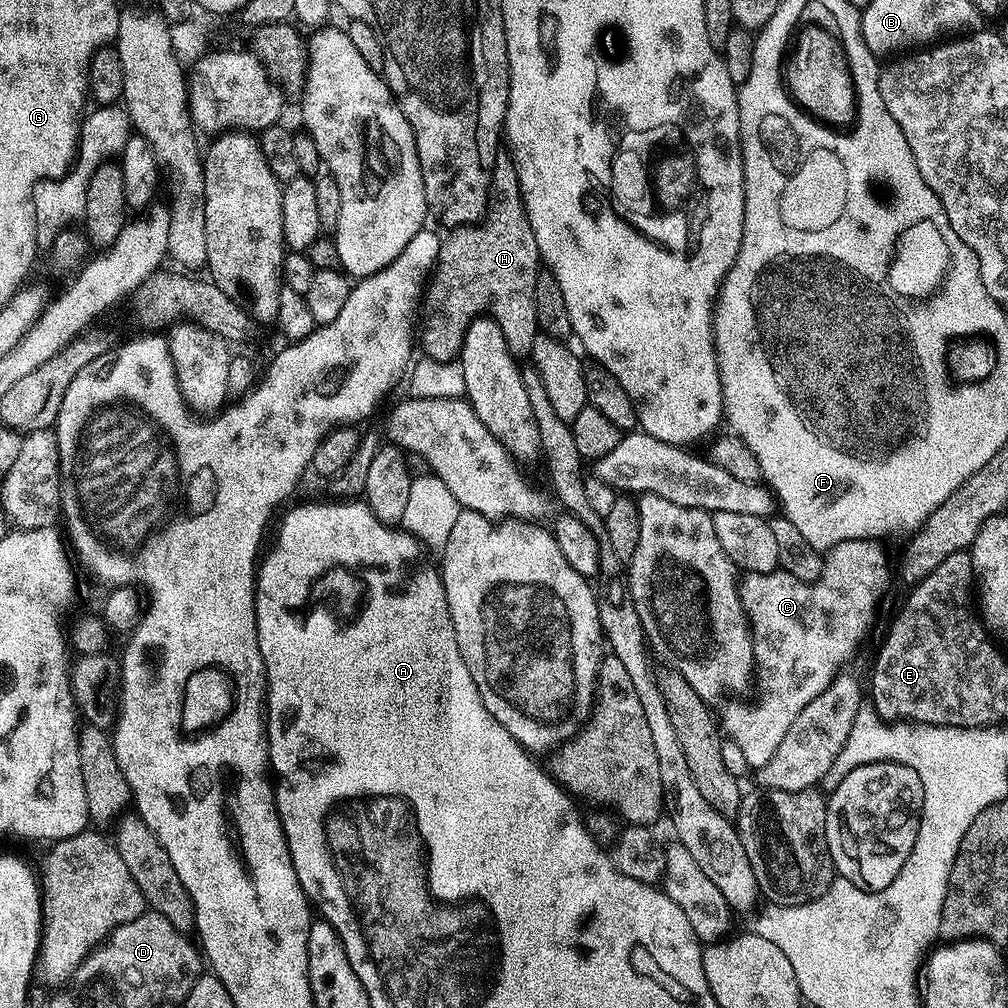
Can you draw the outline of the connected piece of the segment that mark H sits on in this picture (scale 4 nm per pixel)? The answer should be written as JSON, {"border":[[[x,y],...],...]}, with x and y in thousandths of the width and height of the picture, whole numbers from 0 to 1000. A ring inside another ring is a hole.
{"border":[[[503,146],[492,148],[488,180],[484,186],[484,208],[475,222],[463,226],[447,227],[438,237],[437,247],[429,273],[419,295],[419,316],[415,321],[415,341],[421,344],[420,352],[435,359],[451,358],[460,341],[460,329],[464,320],[483,312],[498,327],[504,346],[513,355],[523,354],[534,332],[534,312],[530,304],[530,280],[538,269],[538,259],[526,216],[518,196],[514,181],[514,169],[508,160],[508,152]]]}

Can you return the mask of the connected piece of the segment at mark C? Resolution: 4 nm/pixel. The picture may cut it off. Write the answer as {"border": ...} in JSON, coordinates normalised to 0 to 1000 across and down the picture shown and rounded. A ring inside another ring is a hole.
{"border":[[[840,536],[822,545],[815,569],[806,579],[796,577],[777,565],[760,569],[752,569],[748,565],[734,575],[734,591],[748,628],[752,675],[758,678],[758,691],[747,702],[734,698],[724,703],[716,722],[721,733],[736,740],[736,749],[740,751],[743,763],[752,764],[768,752],[768,744],[776,740],[776,732],[780,732],[780,724],[784,724],[788,712],[792,712],[792,708],[796,708],[796,704],[800,704],[800,700],[808,696],[815,685],[819,685],[848,647],[865,615],[869,598],[881,581],[881,552],[873,542],[866,536]]]}

